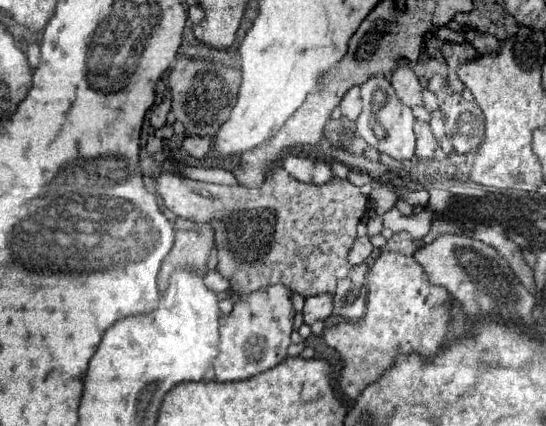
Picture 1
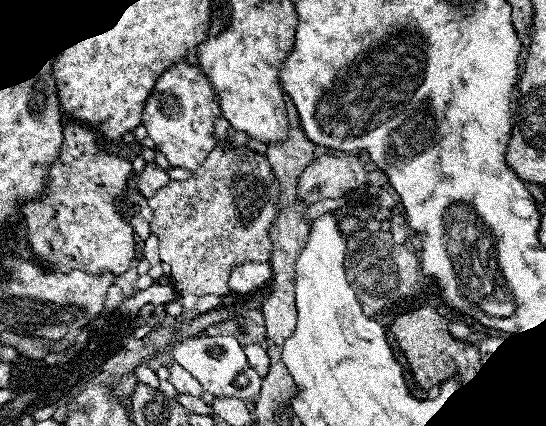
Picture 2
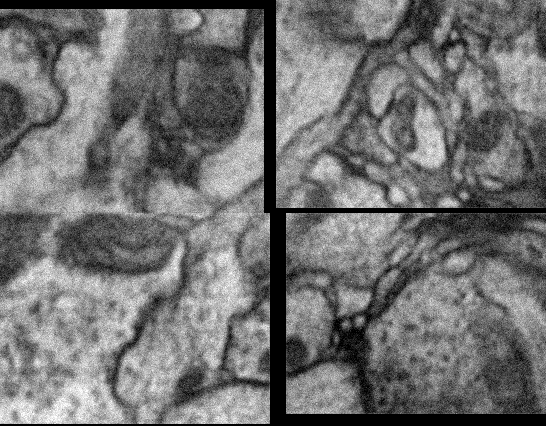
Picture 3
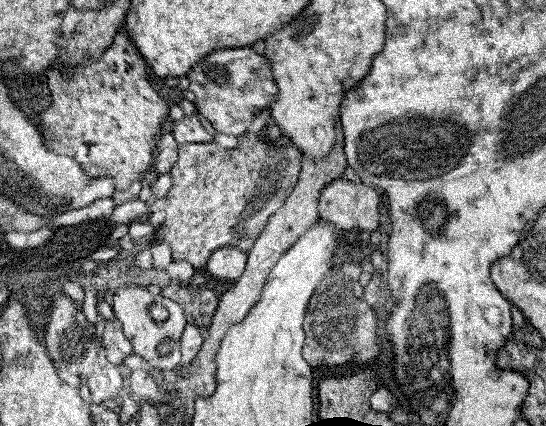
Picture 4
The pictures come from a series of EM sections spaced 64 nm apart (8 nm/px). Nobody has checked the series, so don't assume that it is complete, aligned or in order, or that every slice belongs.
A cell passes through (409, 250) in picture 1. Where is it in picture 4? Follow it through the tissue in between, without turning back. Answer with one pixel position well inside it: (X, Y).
(126, 195)

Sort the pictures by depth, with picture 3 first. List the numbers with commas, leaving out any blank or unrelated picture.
3, 4, 2, 1

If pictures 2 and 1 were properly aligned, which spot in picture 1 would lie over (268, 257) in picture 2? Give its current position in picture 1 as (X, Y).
(278, 172)

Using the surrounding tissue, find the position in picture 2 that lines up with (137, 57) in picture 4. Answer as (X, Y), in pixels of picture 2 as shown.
(90, 128)

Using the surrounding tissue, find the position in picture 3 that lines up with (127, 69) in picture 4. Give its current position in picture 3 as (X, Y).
(388, 372)

